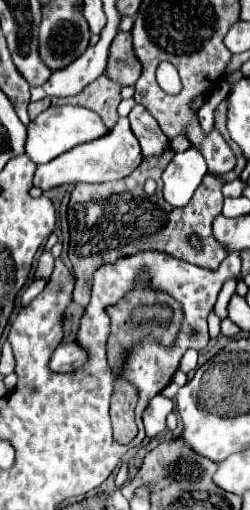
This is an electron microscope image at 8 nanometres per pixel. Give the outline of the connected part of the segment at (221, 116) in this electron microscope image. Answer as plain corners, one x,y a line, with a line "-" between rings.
227,97
219,103
219,107
215,109
215,125
217,125
217,129
225,135
225,139
229,137
229,133
227,133
227,127
225,127
225,123
227,123
227,105
229,105
229,101
227,101

